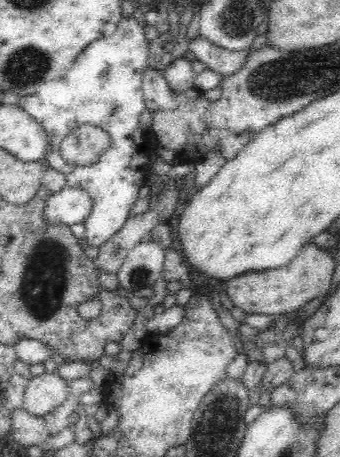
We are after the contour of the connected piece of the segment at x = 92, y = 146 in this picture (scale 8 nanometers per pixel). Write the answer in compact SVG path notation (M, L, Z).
M91 124L73 129L60 146L61 156L73 166L94 165L102 160L109 149L109 135Z

